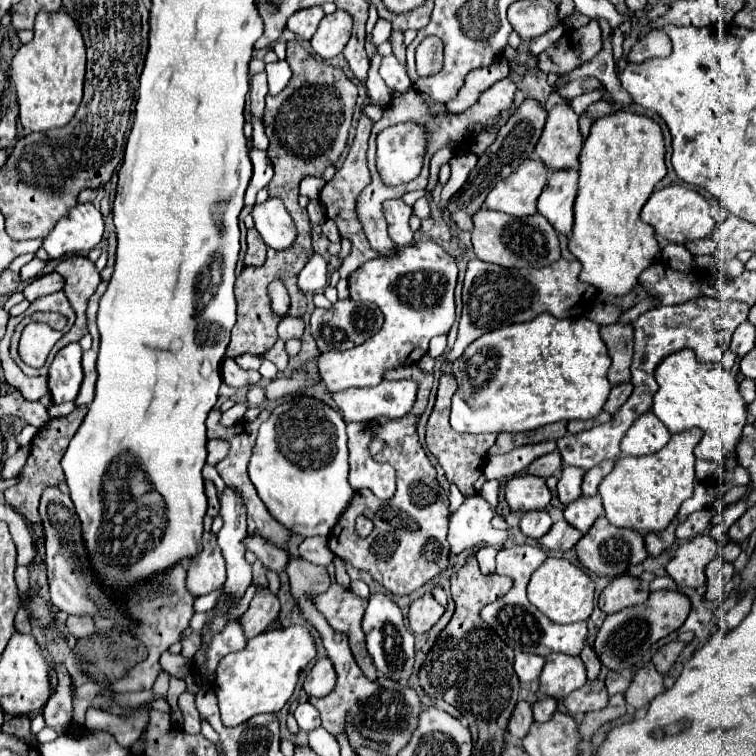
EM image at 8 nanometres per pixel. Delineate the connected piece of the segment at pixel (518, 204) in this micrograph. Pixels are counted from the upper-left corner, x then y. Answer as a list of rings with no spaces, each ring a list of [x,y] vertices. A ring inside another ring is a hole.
[[[527,159],[507,179],[499,181],[487,195],[485,205],[515,217],[529,217],[537,213],[537,199],[547,183],[547,167],[541,161]]]

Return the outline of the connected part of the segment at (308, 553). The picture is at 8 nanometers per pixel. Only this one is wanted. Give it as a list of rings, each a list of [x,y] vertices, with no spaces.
[[[313,537],[313,539],[305,539],[299,547],[299,555],[315,565],[331,565],[335,555],[333,551],[327,547],[327,537]]]

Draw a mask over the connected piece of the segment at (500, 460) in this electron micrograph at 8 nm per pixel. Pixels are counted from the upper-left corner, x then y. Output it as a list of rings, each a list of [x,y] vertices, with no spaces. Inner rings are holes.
[[[545,441],[545,443],[529,443],[523,447],[515,447],[513,451],[505,453],[505,455],[495,455],[489,457],[483,473],[487,479],[503,479],[503,477],[511,477],[519,471],[523,471],[525,467],[529,467],[529,463],[533,463],[537,457],[547,455],[551,451],[557,449],[555,441]]]

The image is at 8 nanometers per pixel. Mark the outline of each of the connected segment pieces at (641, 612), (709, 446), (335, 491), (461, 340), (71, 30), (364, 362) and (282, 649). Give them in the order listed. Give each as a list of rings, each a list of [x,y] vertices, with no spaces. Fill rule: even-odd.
[[[653,591],[649,595],[649,599],[641,605],[633,605],[629,609],[623,609],[619,613],[607,615],[605,623],[601,625],[593,649],[599,657],[599,661],[617,673],[629,671],[633,667],[637,667],[643,659],[643,655],[663,637],[667,637],[669,633],[673,633],[675,629],[679,629],[687,615],[689,615],[691,603],[689,597],[683,595],[681,591]]]
[[[677,351],[675,355],[661,361],[655,379],[659,391],[655,395],[653,413],[665,423],[671,433],[687,429],[701,429],[701,447],[695,447],[695,457],[725,467],[727,459],[733,457],[741,431],[747,423],[747,403],[739,395],[737,381],[731,371],[723,369],[721,363],[699,363],[693,351]]]
[[[299,397],[277,405],[271,411],[271,417],[259,427],[259,437],[249,461],[249,477],[263,503],[267,503],[269,513],[279,523],[283,523],[289,531],[299,533],[303,537],[329,535],[341,511],[345,511],[345,507],[353,497],[353,489],[347,481],[349,475],[347,457],[349,457],[349,449],[347,449],[343,415],[319,399]]]
[[[471,259],[467,265],[463,285],[463,315],[459,321],[459,335],[443,367],[461,357],[467,345],[471,345],[475,339],[479,339],[491,329],[531,321],[541,313],[551,313],[559,319],[583,315],[583,311],[577,309],[577,305],[581,303],[583,295],[591,291],[589,285],[579,281],[579,273],[581,263],[577,259],[575,261],[559,259],[557,263],[543,269],[503,269],[499,265],[485,263],[481,259]]]
[[[39,13],[35,19],[35,37],[31,43],[19,47],[11,63],[11,79],[17,91],[19,103],[19,123],[25,133],[49,131],[55,127],[65,127],[65,123],[75,115],[83,97],[83,77],[85,77],[85,43],[75,25],[65,13]]]
[[[433,241],[413,243],[393,259],[371,259],[349,277],[351,299],[373,301],[385,315],[385,323],[371,339],[349,351],[329,351],[319,357],[319,373],[330,392],[350,386],[381,383],[383,371],[417,363],[435,335],[447,335],[455,321],[455,259]]]
[[[289,625],[281,629],[269,629],[247,641],[247,647],[225,655],[217,667],[215,695],[219,699],[221,719],[227,727],[245,723],[259,713],[277,713],[293,695],[297,685],[297,673],[311,663],[317,655],[315,639],[303,625]]]

